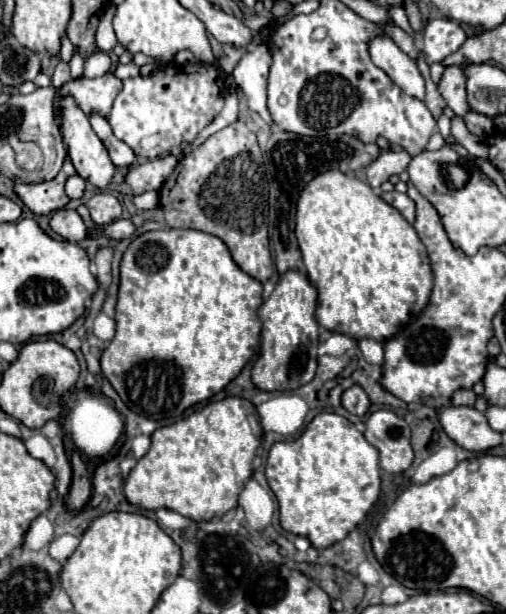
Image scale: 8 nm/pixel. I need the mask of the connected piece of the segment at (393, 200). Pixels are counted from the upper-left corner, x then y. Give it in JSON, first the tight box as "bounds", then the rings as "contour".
{"bounds":[381,191,415,223],"contour":[[[391,191],[391,193],[381,193],[383,201],[387,201],[389,205],[393,205],[403,217],[407,223],[413,223],[415,221],[415,203],[405,195],[405,193],[397,193],[397,191]]]}

